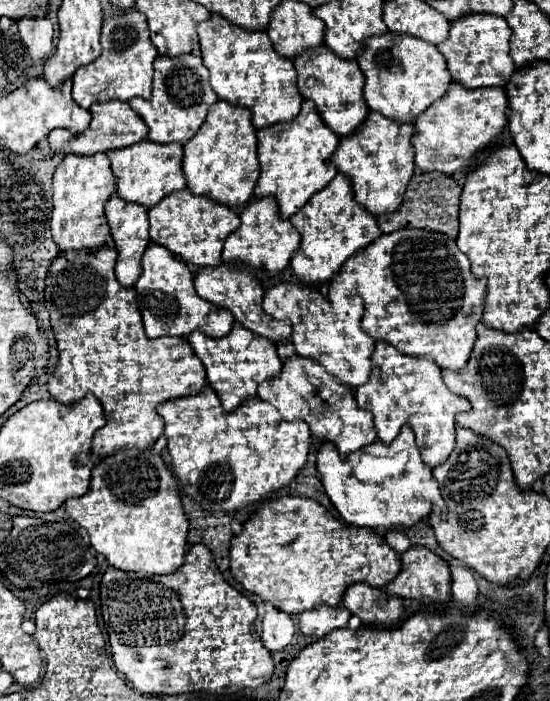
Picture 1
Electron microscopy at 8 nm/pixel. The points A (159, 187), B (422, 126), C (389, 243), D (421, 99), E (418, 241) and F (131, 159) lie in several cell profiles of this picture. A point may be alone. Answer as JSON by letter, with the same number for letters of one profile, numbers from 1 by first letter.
{"A":1,"B":2,"C":3,"D":4,"E":3,"F":1}

